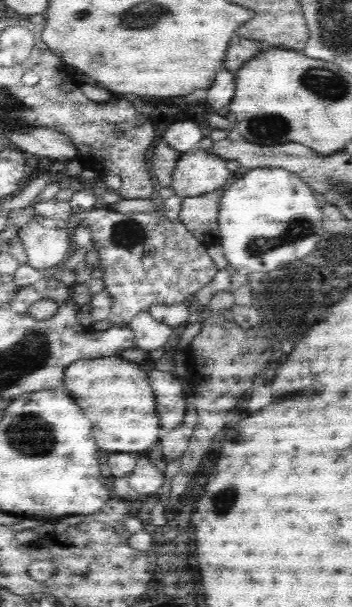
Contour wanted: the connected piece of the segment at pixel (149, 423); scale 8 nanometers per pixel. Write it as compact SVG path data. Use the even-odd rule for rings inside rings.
M115 355L73 362L65 371L64 386L93 424L97 446L105 452L148 454L159 442L159 416L149 376L137 364Z

